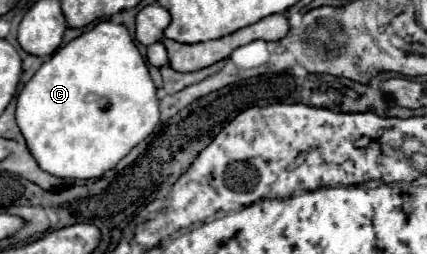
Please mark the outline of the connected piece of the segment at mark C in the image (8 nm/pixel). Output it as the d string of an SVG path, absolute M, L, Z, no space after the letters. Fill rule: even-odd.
M110 20L98 22L92 30L56 50L30 78L16 100L16 122L30 154L44 172L58 178L100 178L140 144L156 128L158 120L156 86L148 74L148 66L126 26Z

